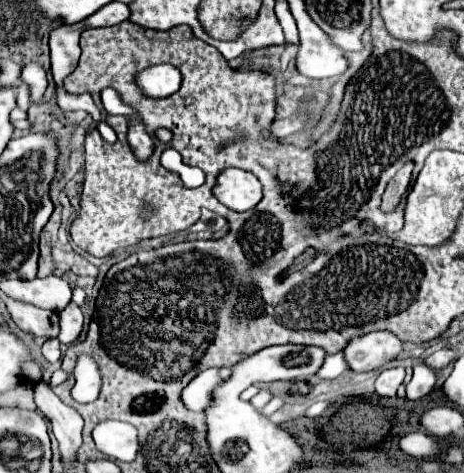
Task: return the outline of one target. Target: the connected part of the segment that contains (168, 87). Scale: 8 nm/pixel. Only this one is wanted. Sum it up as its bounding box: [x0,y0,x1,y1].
[140,64,182,98]

